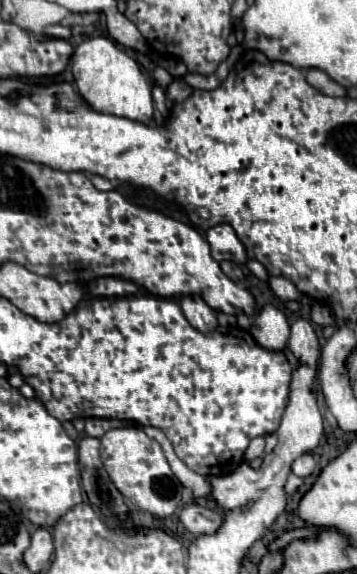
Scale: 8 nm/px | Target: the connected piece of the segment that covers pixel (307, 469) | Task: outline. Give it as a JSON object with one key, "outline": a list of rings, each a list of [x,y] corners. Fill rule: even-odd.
{"outline":[[[302,454],[302,456],[298,456],[298,458],[294,460],[294,464],[292,464],[292,472],[294,472],[296,476],[300,476],[300,478],[312,474],[314,468],[316,468],[316,462],[314,462],[312,454]]]}

